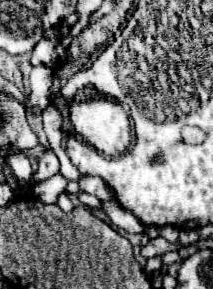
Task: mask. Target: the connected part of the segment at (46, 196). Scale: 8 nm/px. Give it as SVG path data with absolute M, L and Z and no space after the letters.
M57 173L57 175L53 175L51 179L35 185L35 187L33 187L33 193L35 193L35 197L41 199L43 203L51 205L51 203L57 203L57 197L67 191L67 183L69 183L69 181L67 181L61 173Z

